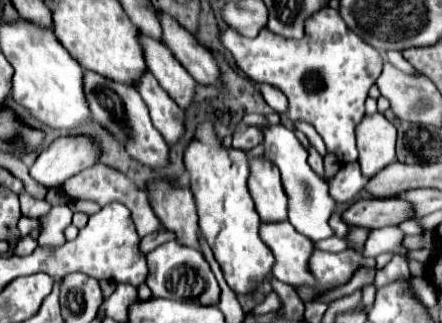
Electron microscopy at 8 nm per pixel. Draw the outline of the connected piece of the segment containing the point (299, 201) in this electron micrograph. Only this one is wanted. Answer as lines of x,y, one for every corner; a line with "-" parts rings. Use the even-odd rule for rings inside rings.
248,114
248,116
244,116
244,124
246,126
256,126
256,128
264,130
264,148
266,148
264,158
270,158
270,162
274,162
280,168
282,186
284,186
284,192
286,192
286,198
288,198
288,222
300,234
308,236
312,242
330,238
332,230
328,226
328,218
336,210
336,202
330,198
328,186
324,184
324,180
318,174
314,174
314,170
310,170
310,166
306,162
308,152
298,142
298,138
294,136
294,132
290,128
282,126
282,124
270,126
266,122
266,118
260,116
260,114

